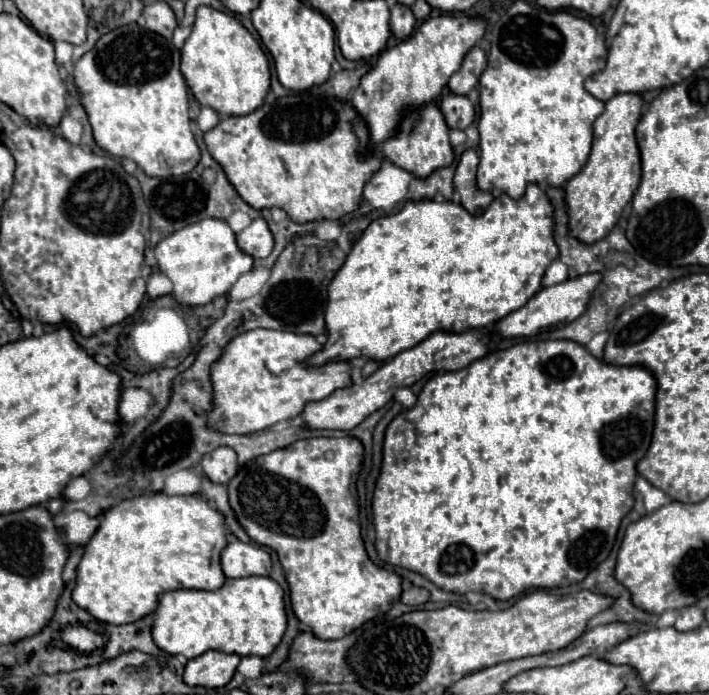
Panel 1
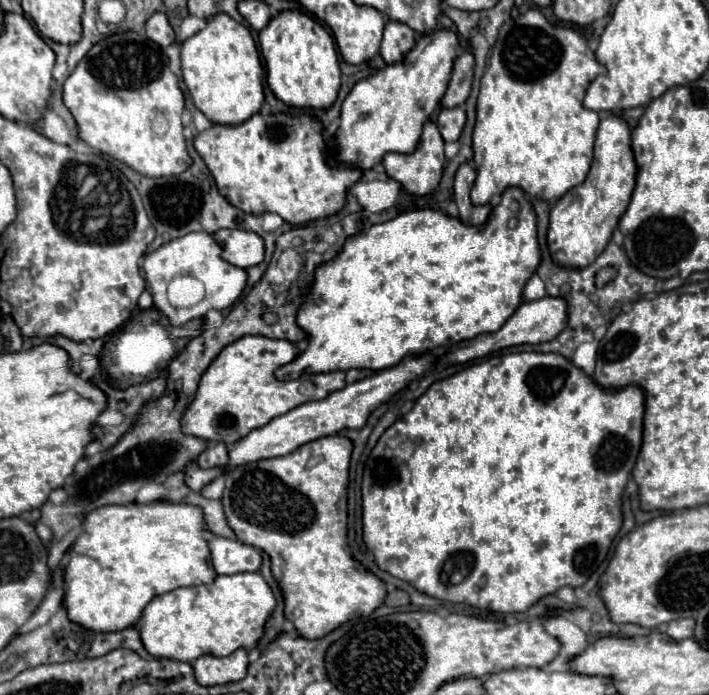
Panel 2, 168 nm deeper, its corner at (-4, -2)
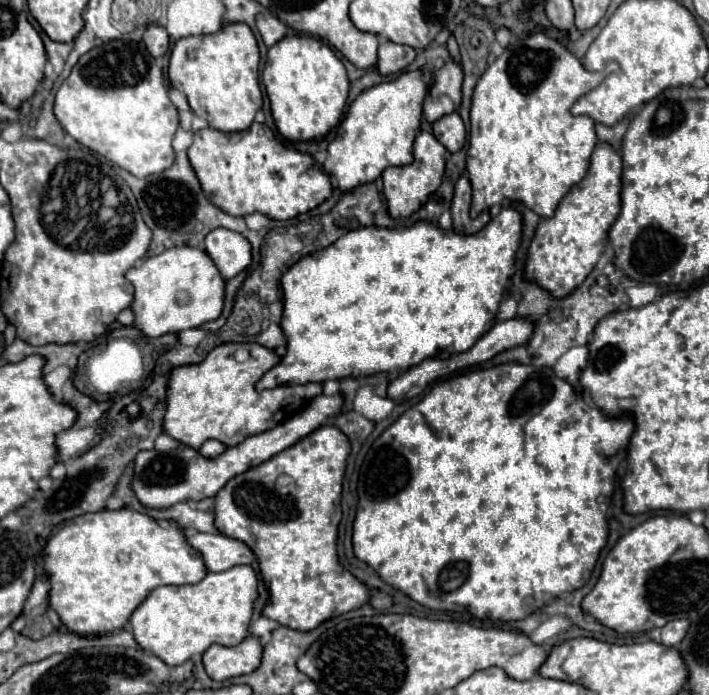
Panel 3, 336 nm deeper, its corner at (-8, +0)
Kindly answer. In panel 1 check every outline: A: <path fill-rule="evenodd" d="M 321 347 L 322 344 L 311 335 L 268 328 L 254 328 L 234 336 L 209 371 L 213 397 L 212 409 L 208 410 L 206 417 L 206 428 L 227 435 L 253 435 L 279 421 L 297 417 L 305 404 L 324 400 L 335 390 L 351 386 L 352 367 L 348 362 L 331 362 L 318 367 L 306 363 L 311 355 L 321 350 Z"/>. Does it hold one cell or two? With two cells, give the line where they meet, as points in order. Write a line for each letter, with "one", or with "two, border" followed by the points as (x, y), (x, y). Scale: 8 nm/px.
A: one

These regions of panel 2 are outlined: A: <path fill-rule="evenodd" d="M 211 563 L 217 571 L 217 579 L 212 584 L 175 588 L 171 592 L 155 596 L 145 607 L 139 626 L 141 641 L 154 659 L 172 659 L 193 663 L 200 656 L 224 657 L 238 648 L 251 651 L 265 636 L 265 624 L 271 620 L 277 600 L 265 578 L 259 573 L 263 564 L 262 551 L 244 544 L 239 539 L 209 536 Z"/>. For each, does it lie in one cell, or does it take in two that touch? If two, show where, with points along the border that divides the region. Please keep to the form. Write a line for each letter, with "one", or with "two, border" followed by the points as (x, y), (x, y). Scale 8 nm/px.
A: two, border (258, 572), (245, 571), (218, 575)

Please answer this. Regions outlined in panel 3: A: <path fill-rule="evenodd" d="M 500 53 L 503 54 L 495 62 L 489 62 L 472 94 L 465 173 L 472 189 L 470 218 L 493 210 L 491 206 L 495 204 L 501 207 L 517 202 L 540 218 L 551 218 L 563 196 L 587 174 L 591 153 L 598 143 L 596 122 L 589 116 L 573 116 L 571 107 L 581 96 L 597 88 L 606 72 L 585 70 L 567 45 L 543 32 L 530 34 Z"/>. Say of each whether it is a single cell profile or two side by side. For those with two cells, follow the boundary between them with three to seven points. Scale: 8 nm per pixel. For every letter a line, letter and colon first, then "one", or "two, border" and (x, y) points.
A: one

